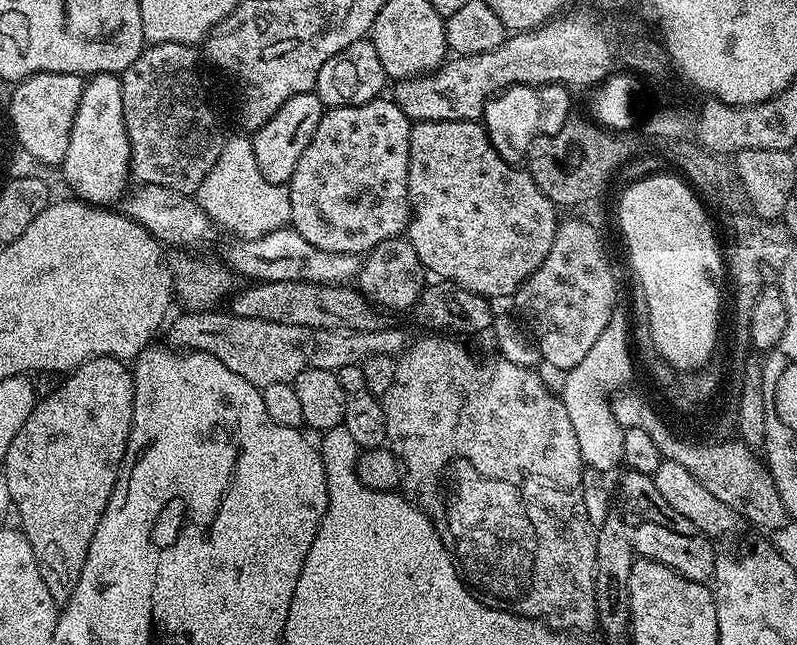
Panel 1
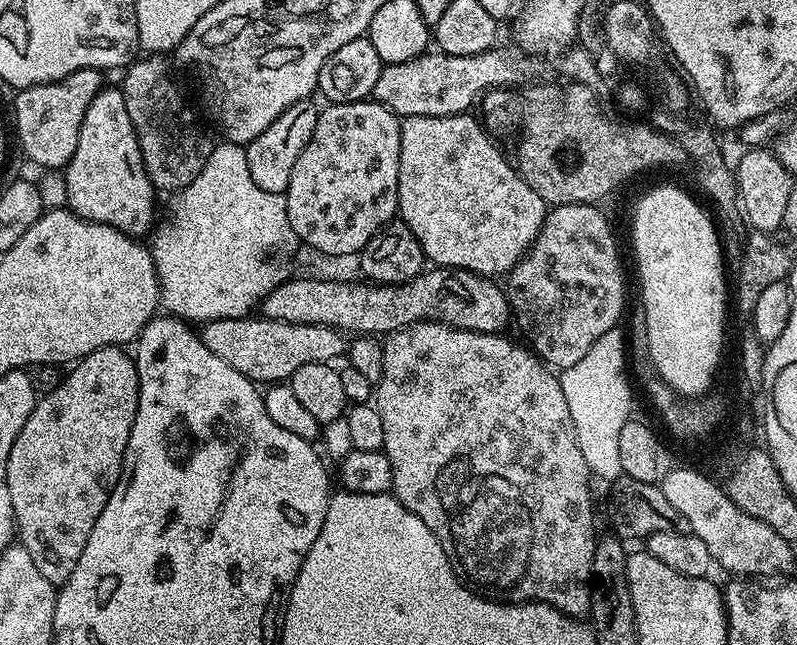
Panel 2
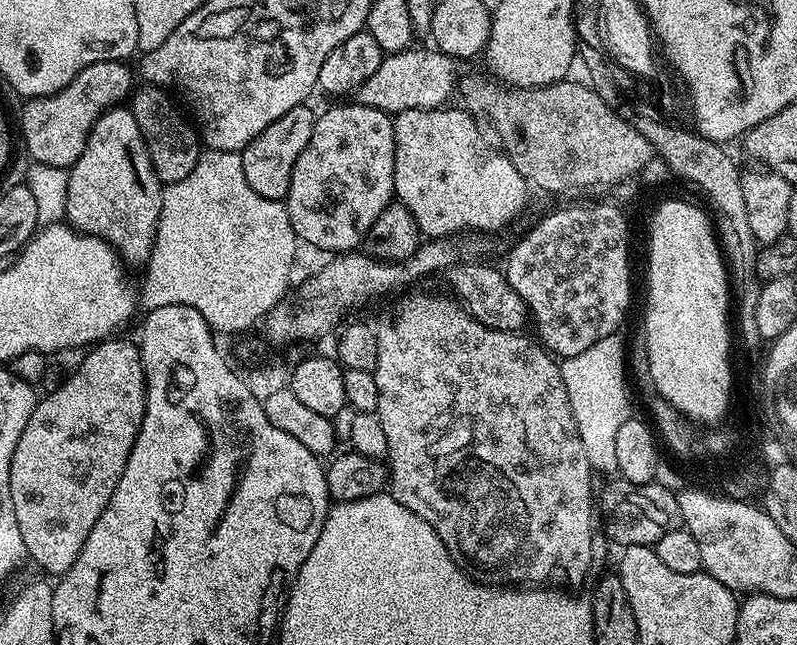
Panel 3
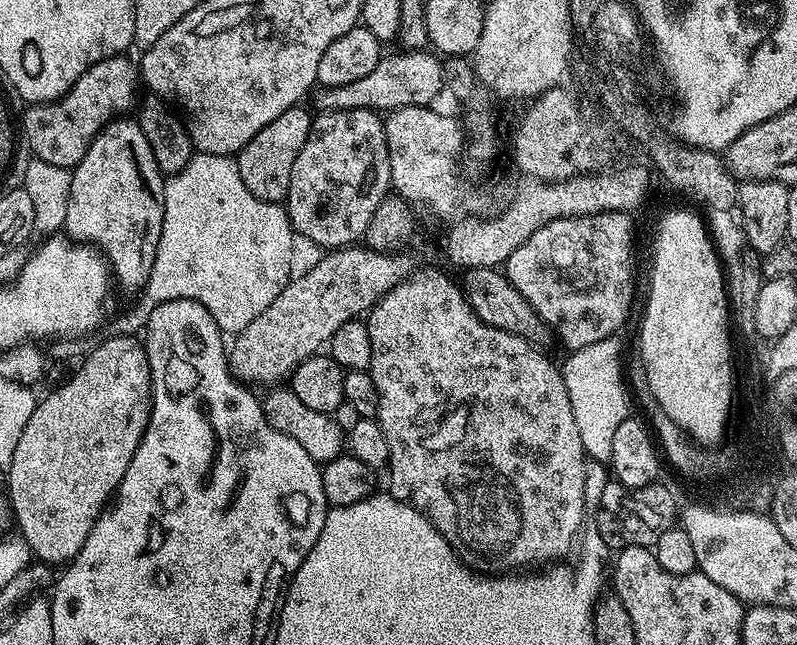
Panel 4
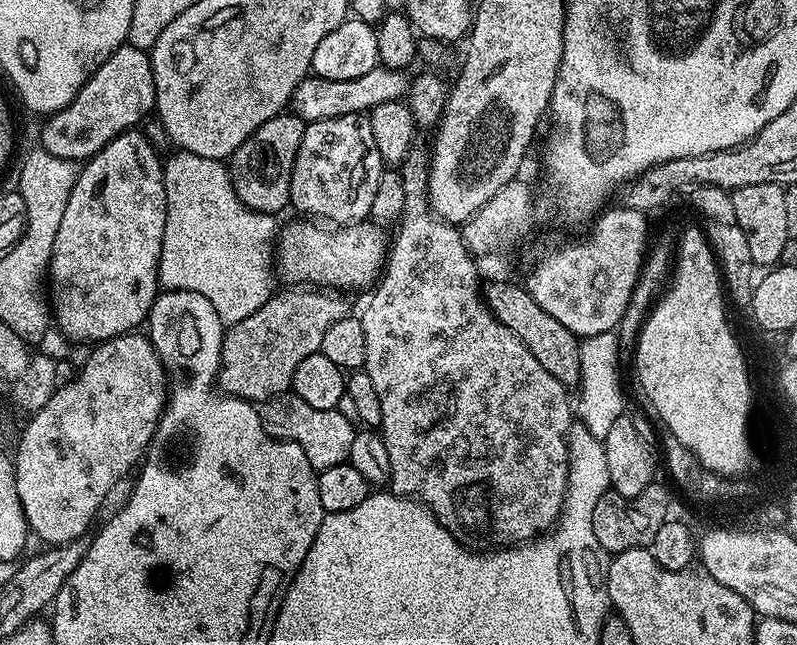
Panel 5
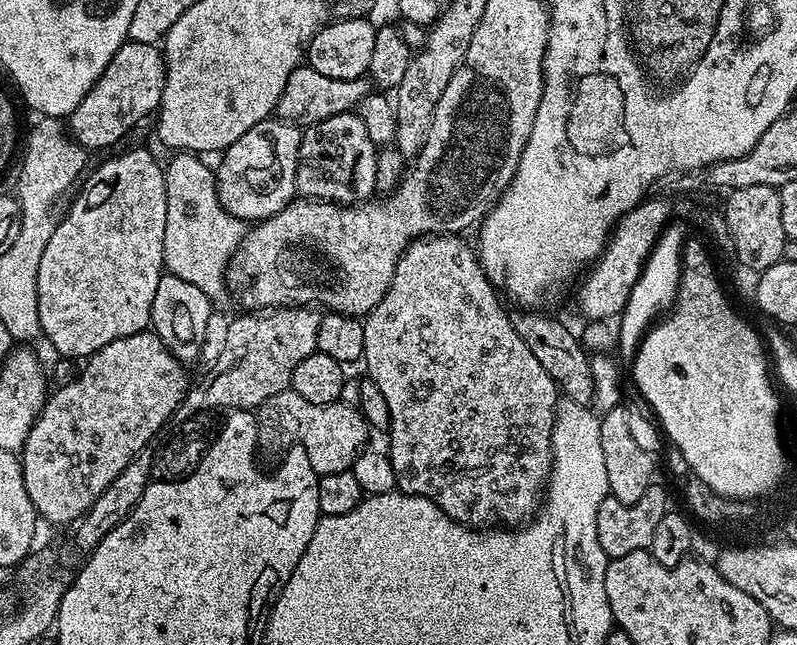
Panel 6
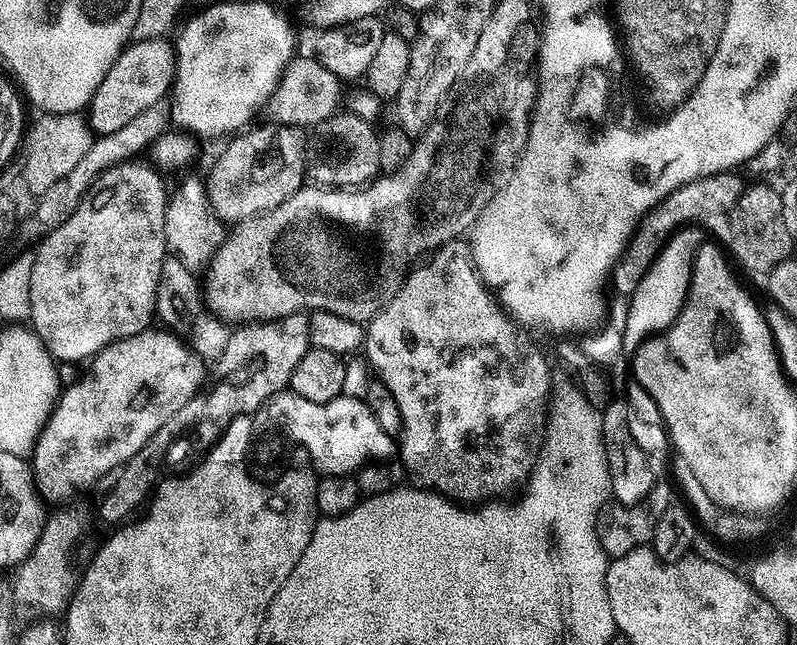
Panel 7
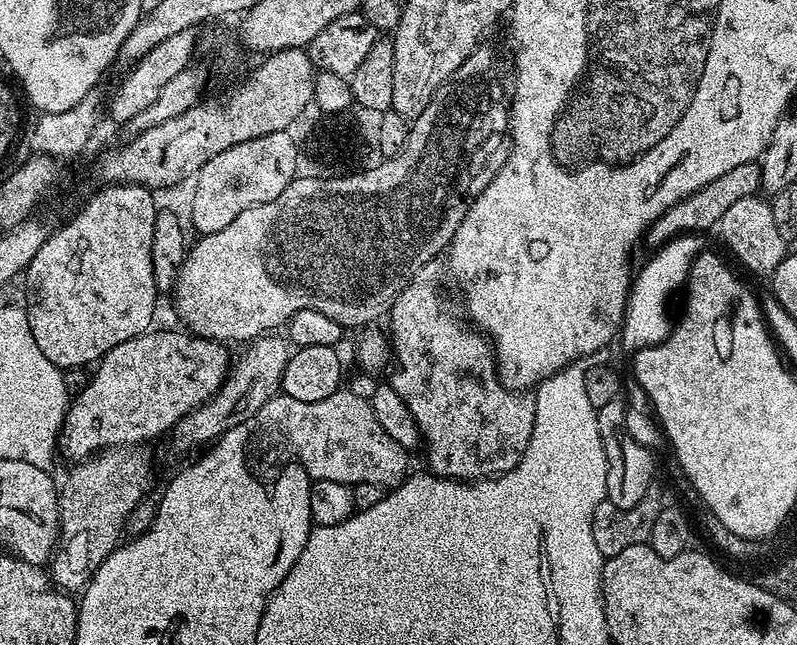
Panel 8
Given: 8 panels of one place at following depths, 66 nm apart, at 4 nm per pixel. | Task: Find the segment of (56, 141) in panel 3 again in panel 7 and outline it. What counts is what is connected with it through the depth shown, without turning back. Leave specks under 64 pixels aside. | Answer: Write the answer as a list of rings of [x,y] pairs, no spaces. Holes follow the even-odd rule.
[[[167,39],[137,40],[129,43],[119,58],[110,66],[102,86],[94,94],[86,109],[86,117],[96,136],[114,134],[126,122],[131,122],[142,110],[165,99],[176,79],[176,50]]]

